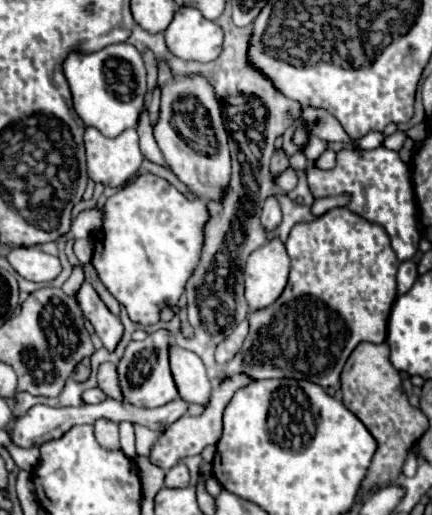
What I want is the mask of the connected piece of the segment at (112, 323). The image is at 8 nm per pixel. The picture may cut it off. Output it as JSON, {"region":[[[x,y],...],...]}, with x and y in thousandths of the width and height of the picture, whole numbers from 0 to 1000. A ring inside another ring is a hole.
{"region":[[[197,548],[188,555],[188,563],[178,567],[178,583],[188,590],[192,610],[211,621],[225,652],[234,656],[238,672],[262,683],[275,668],[275,660],[285,656],[285,629],[271,614],[262,614],[243,590],[234,590],[234,579],[225,575],[225,567]]]}

